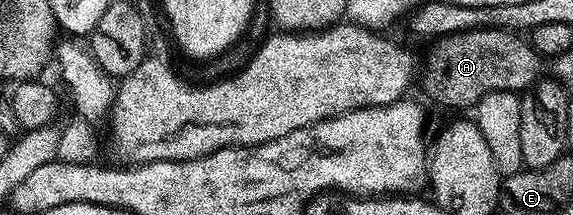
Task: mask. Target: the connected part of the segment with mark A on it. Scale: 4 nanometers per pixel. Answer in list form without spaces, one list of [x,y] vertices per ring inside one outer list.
[[[484,27],[446,38],[427,69],[428,95],[451,109],[470,110],[493,91],[530,90],[544,76],[545,61],[519,37],[515,31]]]

